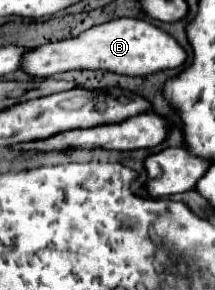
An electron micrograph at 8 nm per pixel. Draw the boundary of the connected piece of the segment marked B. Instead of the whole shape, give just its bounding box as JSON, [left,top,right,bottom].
[22,18,188,78]

